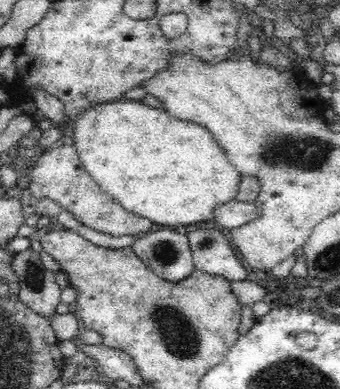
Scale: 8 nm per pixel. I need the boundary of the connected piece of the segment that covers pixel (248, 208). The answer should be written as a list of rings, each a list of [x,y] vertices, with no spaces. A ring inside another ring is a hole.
[[[230,200],[230,202],[224,202],[224,204],[214,206],[212,219],[223,230],[228,231],[232,228],[238,228],[242,224],[248,224],[258,214],[260,214],[260,211],[256,209],[254,203]]]

